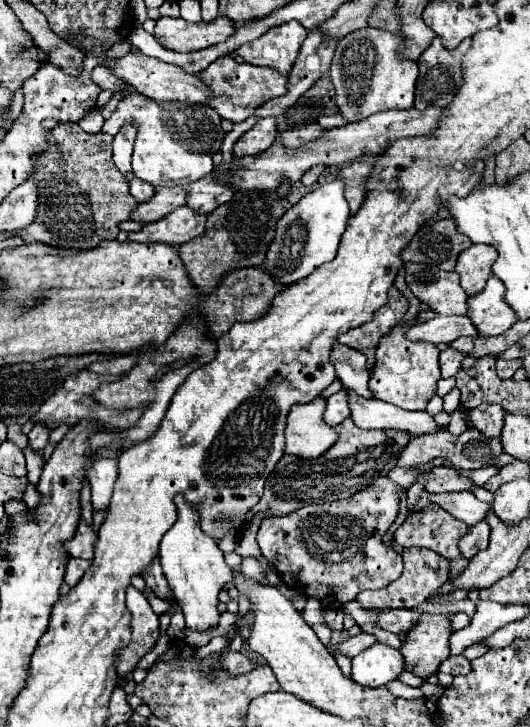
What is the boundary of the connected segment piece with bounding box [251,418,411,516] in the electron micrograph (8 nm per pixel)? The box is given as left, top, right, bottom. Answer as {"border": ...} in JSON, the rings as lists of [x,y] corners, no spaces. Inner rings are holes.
{"border":[[[347,418],[343,424],[339,424],[335,428],[335,432],[339,434],[337,442],[319,458],[303,460],[303,458],[285,454],[277,462],[275,470],[271,472],[271,478],[267,478],[265,492],[263,492],[259,504],[251,512],[253,514],[267,512],[271,516],[287,516],[307,504],[349,498],[355,492],[359,492],[361,488],[367,488],[375,478],[381,478],[391,468],[395,468],[399,452],[411,440],[409,434],[403,430],[361,430],[353,424],[351,418]]]}

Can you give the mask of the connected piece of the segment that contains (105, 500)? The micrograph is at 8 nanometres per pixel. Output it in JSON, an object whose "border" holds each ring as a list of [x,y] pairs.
{"border":[[[99,458],[93,462],[89,470],[89,484],[91,484],[91,500],[95,510],[107,510],[113,484],[117,480],[117,460],[115,458]]]}

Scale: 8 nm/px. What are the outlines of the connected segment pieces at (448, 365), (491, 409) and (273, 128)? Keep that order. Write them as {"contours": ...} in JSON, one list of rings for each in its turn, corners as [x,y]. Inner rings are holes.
{"contours":[[[[447,348],[439,354],[439,366],[441,366],[441,376],[443,378],[449,378],[449,376],[455,376],[457,370],[461,368],[461,362],[463,362],[463,354],[453,350],[453,348]]],[[[481,404],[479,408],[471,410],[471,422],[487,438],[499,438],[503,428],[505,410],[499,404]]],[[[261,118],[249,132],[245,132],[233,146],[233,156],[253,156],[267,150],[277,138],[277,122],[275,118]]]]}

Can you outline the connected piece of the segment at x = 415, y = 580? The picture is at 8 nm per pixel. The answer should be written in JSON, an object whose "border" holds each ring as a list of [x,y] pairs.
{"border":[[[403,548],[403,564],[405,564],[405,570],[403,574],[391,582],[389,586],[381,588],[381,590],[365,590],[357,596],[357,602],[363,606],[363,608],[383,608],[383,606],[389,606],[389,608],[415,608],[417,604],[425,602],[427,594],[435,592],[437,588],[441,588],[447,578],[449,578],[449,562],[445,558],[441,558],[439,554],[435,554],[433,550],[427,550],[427,548]]]}

